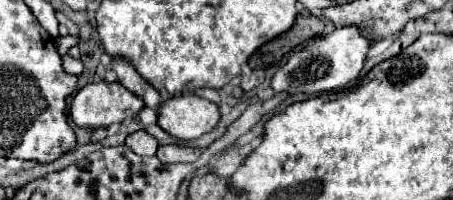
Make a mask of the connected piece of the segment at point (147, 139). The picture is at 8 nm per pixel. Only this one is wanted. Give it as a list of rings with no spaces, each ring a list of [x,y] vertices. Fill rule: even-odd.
[[[135,131],[125,141],[127,147],[131,147],[137,155],[155,155],[157,151],[157,139],[151,137],[147,131]]]

